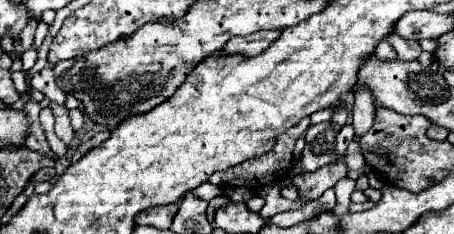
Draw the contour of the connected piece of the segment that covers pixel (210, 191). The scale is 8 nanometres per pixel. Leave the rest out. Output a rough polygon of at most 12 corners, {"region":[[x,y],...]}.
{"region":[[209,182],[193,191],[207,202],[223,193]]}

